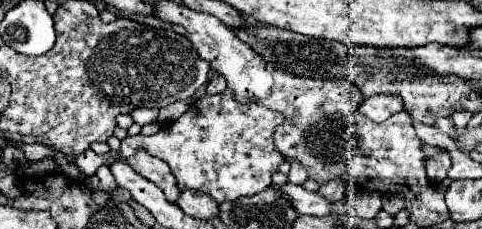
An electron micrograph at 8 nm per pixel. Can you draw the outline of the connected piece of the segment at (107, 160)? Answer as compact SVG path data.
M85 150L83 154L79 154L73 162L73 166L77 166L85 176L93 176L95 170L103 164L111 164L111 156L117 156L117 152L107 152L103 156L95 154L93 150Z

